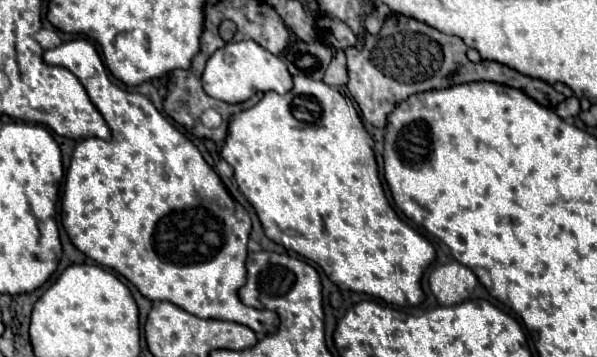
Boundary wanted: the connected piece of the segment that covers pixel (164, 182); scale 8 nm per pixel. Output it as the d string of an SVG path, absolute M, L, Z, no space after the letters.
M72 39L72 41L66 41L54 49L48 49L42 53L42 59L44 63L48 65L56 65L56 67L64 67L68 69L70 73L74 73L80 83L84 85L90 101L96 105L96 109L100 111L100 115L104 117L106 125L110 127L112 131L112 139L108 143L102 143L100 139L84 139L72 153L72 161L70 161L70 167L68 167L68 173L66 173L66 183L64 183L64 197L62 197L62 225L68 233L68 237L72 239L72 243L84 253L88 255L90 259L94 259L96 263L100 265L106 265L110 269L114 269L116 273L120 273L122 277L126 277L144 297L148 297L150 301L170 301L178 307L182 307L184 311L196 315L196 317L202 317L202 319L222 319L222 321L234 321L234 323L240 323L240 325L246 325L250 327L254 333L274 333L278 329L278 315L274 311L268 311L268 309L254 309L254 307L248 307L244 303L240 303L238 299L238 289L246 283L246 267L244 267L244 261L246 261L246 243L248 243L248 237L250 237L250 217L248 213L244 211L244 207L240 207L232 197L230 193L226 191L222 179L218 177L218 173L202 159L200 151L194 147L194 143L190 139L186 139L174 125L170 125L166 121L165 116L150 103L148 97L140 95L140 93L130 93L130 91L124 91L120 89L116 83L110 81L108 73L106 73L106 67L96 51L96 47L86 41L86 39Z

